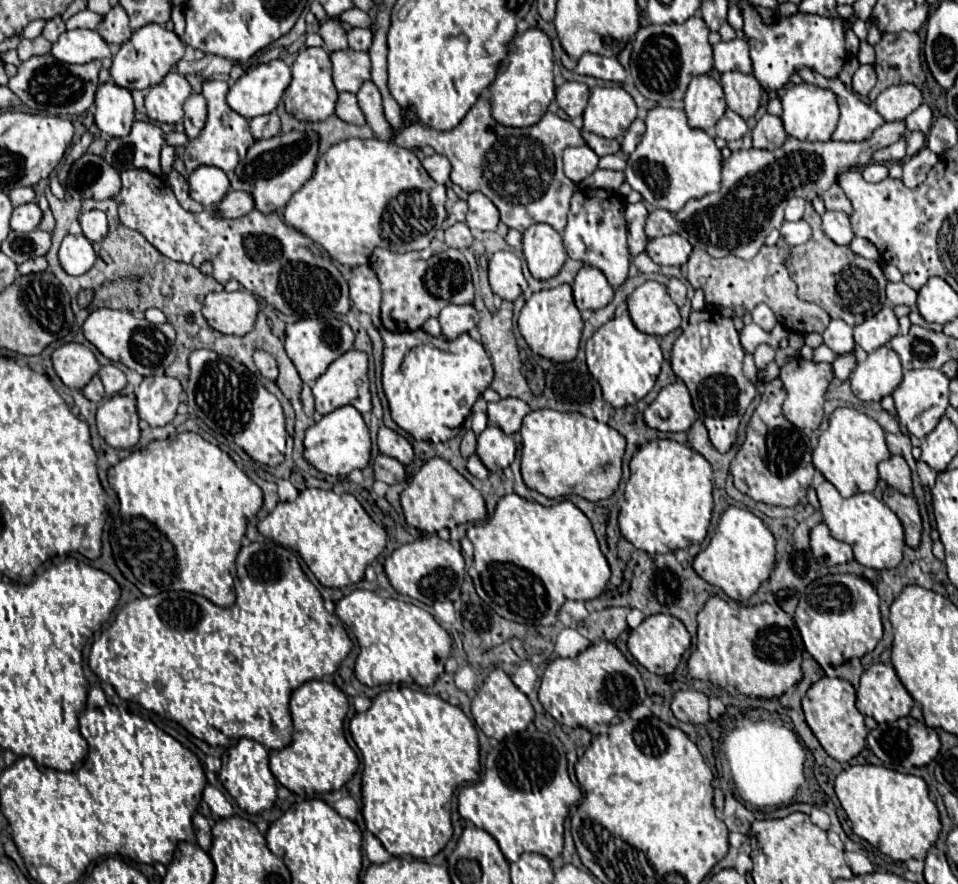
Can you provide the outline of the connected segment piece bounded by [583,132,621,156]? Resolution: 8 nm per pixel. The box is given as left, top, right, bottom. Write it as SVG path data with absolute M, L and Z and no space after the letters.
M583 132L583 136L585 136L585 140L589 142L589 146L591 146L591 150L597 154L597 156L605 156L605 154L619 154L621 152L621 144L619 144L619 140L607 140L607 138L601 138L601 136L597 136L597 134L587 134L587 132Z

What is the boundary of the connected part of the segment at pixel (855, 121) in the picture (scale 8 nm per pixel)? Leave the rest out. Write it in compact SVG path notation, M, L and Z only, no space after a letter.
M797 68L797 74L805 80L805 82L815 82L817 86L825 86L831 88L837 94L839 100L839 108L841 108L841 118L839 124L831 136L831 140L841 140L841 142L859 142L867 136L871 136L871 132L875 128L879 128L879 124L883 124L885 120L875 112L873 106L861 102L853 92L849 92L845 88L845 84L839 78L823 78L819 72L811 70L811 68Z

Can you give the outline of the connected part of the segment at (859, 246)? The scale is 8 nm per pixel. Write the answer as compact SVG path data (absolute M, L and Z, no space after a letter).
M855 238L851 244L849 244L849 248L855 252L855 254L859 254L859 256L863 256L863 258L871 258L871 260L879 260L879 250L869 242L869 240L863 240L863 238Z

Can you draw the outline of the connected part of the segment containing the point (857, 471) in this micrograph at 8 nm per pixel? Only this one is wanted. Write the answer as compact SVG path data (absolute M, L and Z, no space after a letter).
M837 408L831 414L829 428L819 436L819 444L813 452L813 465L841 492L841 496L847 498L859 490L873 492L879 480L877 464L889 456L885 430L873 418L851 408Z

